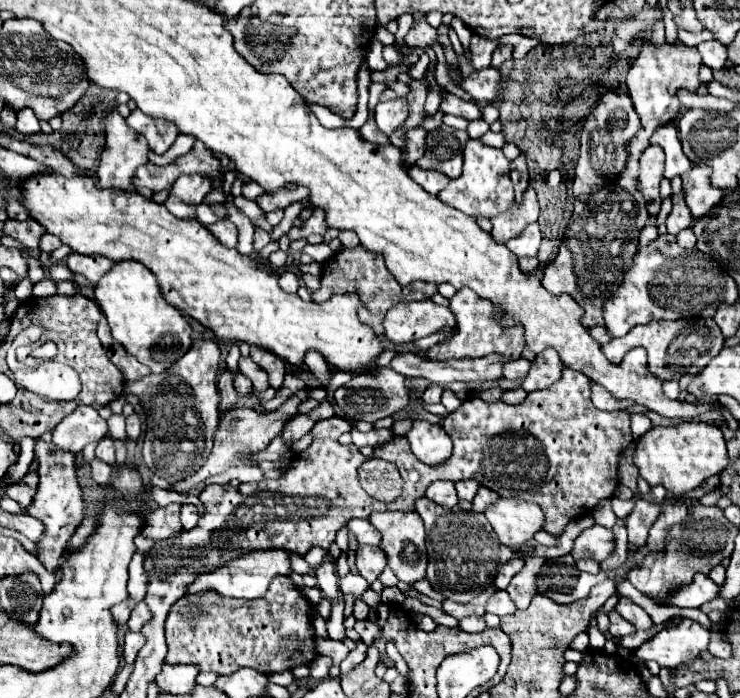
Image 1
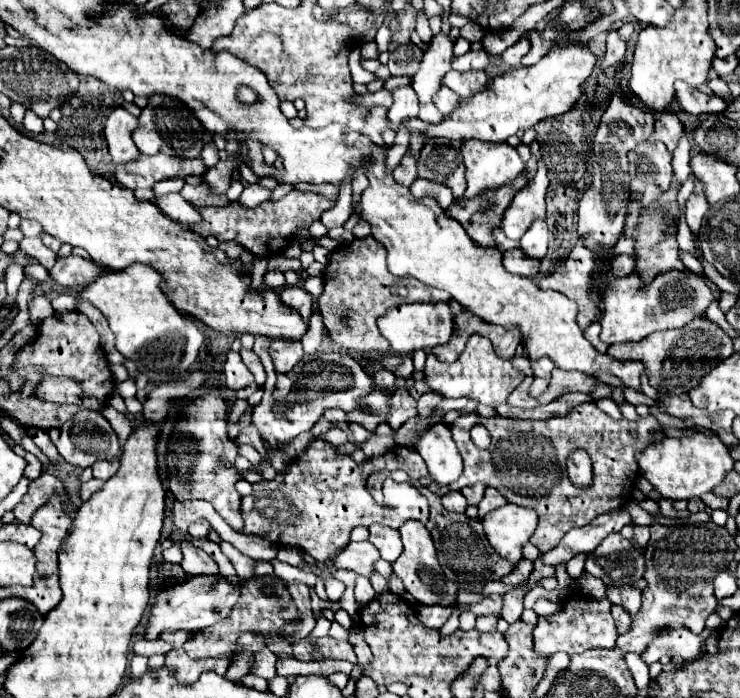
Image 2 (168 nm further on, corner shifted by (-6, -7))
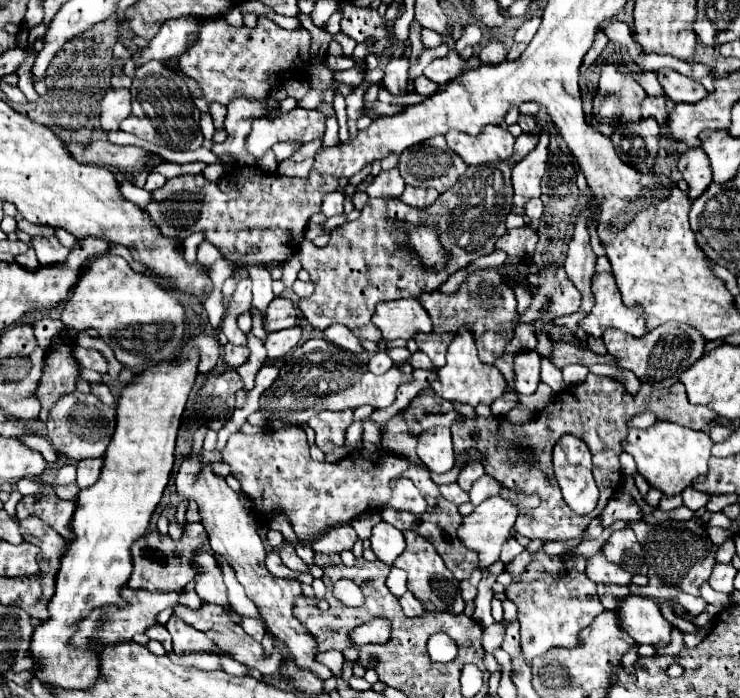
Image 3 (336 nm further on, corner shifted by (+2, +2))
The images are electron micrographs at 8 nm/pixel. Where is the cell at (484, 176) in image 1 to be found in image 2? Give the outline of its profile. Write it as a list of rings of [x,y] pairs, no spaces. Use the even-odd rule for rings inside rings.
[[[466,140],[462,144],[462,156],[466,164],[466,180],[468,188],[464,196],[456,198],[456,202],[472,200],[474,196],[496,190],[500,186],[510,184],[524,170],[524,162],[520,160],[516,148],[508,144]]]

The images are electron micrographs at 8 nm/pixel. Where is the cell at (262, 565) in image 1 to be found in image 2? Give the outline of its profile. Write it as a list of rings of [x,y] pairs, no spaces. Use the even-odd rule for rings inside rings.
[[[216,574],[216,576],[190,576],[186,582],[180,582],[180,584],[172,586],[170,590],[164,588],[158,594],[158,598],[152,604],[150,616],[146,620],[144,636],[148,640],[154,640],[158,634],[168,632],[168,630],[200,630],[200,628],[208,628],[208,626],[220,622],[222,618],[228,618],[228,614],[232,612],[232,608],[234,608],[238,598],[240,598],[240,586],[232,586],[222,574]]]

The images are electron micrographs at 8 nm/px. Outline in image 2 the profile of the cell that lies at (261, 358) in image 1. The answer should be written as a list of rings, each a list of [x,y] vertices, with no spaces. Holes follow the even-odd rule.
[[[272,342],[268,350],[278,374],[288,374],[304,356],[300,342],[296,342],[296,346],[284,346],[284,342]]]

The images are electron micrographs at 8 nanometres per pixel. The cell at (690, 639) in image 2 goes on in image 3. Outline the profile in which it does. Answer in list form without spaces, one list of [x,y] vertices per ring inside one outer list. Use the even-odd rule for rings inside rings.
[[[646,595],[616,597],[616,613],[622,631],[626,631],[638,645],[658,645],[666,639],[670,643],[670,623],[660,615],[658,603]]]

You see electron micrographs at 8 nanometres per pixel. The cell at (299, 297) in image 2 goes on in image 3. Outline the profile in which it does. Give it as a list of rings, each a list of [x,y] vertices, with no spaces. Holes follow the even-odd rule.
[[[274,297],[266,309],[264,331],[272,333],[272,331],[294,327],[294,325],[296,325],[296,307],[292,305],[292,301],[286,297]]]

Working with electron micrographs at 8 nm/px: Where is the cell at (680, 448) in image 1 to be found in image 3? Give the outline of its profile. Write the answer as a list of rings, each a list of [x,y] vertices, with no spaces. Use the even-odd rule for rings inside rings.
[[[656,421],[648,429],[628,429],[628,437],[622,441],[622,447],[634,457],[638,473],[644,475],[650,487],[662,491],[668,497],[674,497],[690,487],[698,475],[708,471],[712,441],[702,431],[692,431],[688,427],[680,427],[678,423]]]

